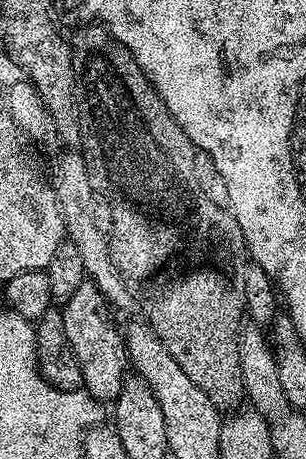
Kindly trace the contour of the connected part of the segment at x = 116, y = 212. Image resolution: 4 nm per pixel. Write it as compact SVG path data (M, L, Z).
M90 23L76 31L78 33L71 37L71 48L73 50L73 70L77 80L77 114L81 128L79 149L87 163L87 175L91 175L91 187L94 194L110 211L112 230L108 234L108 238L113 266L121 272L122 277L135 290L139 301L145 304L145 313L149 316L148 324L157 334L157 339L163 343L163 347L167 347L171 359L175 359L175 363L179 363L179 367L183 367L183 371L187 371L187 379L191 379L191 383L195 383L195 387L199 387L199 391L203 391L203 395L207 395L207 399L211 399L218 410L232 410L234 407L240 406L245 397L243 375L239 363L239 343L237 342L237 336L243 324L243 294L240 276L228 277L223 270L217 269L217 256L220 255L221 249L226 249L229 253L235 252L237 248L240 250L243 242L237 222L226 210L224 213L217 206L216 199L209 194L209 185L205 182L205 177L214 176L213 160L209 158L207 151L203 151L203 147L196 145L186 135L183 127L179 127L179 123L173 118L171 111L167 111L163 99L154 91L153 84L141 72L139 63L131 55L131 51L127 51L123 47L123 43L116 41L104 27L97 23Z

